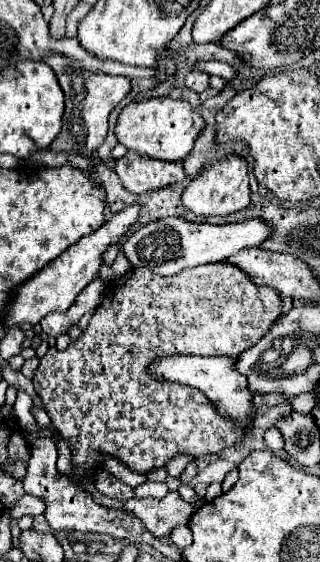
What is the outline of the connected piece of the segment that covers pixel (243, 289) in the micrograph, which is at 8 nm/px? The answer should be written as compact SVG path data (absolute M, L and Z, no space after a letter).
M230 262L204 264L200 268L188 268L176 276L164 278L150 272L150 268L132 268L124 276L110 282L104 290L102 304L94 310L88 328L78 340L74 340L68 350L58 352L50 348L40 360L34 376L36 394L42 398L44 408L54 424L54 430L68 440L74 464L84 470L100 468L102 454L116 456L134 472L150 472L168 464L176 454L190 454L194 458L218 454L228 446L240 444L244 436L252 432L256 414L260 408L272 408L284 402L280 394L256 394L252 398L254 414L246 426L236 424L228 416L220 416L216 408L206 398L204 392L186 388L180 384L154 382L150 380L146 366L156 356L168 354L202 354L202 356L232 356L236 358L246 348L254 346L268 328L282 314L282 298L274 288L258 286L250 280L246 272Z

